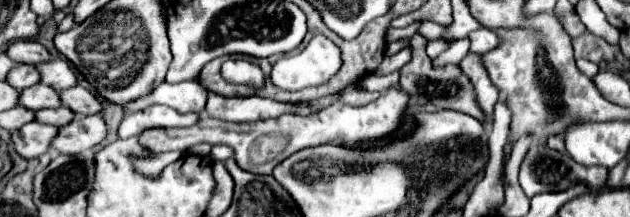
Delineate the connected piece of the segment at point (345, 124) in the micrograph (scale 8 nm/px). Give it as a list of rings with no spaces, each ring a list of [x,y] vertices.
[[[398,84],[390,86],[382,92],[382,96],[362,108],[352,108],[342,102],[328,106],[326,110],[310,116],[292,116],[282,114],[280,118],[256,120],[256,122],[242,122],[230,124],[222,120],[214,120],[202,114],[202,120],[188,128],[148,128],[138,136],[138,142],[148,152],[186,152],[194,144],[208,142],[208,144],[226,144],[234,150],[234,160],[240,168],[252,174],[272,174],[272,170],[292,156],[298,150],[320,146],[320,144],[342,144],[346,148],[354,148],[360,142],[374,142],[382,138],[390,138],[398,132],[404,112],[410,104],[410,96],[402,92]]]

